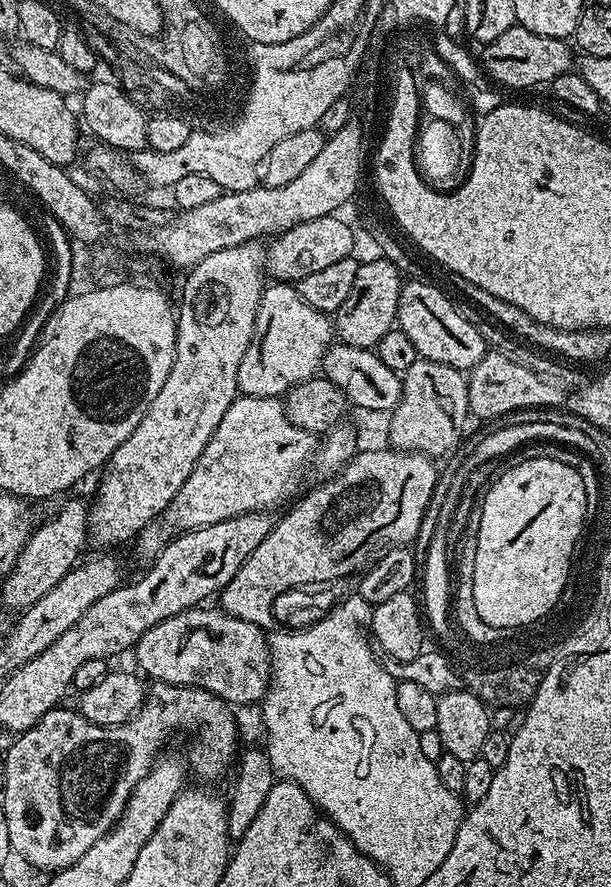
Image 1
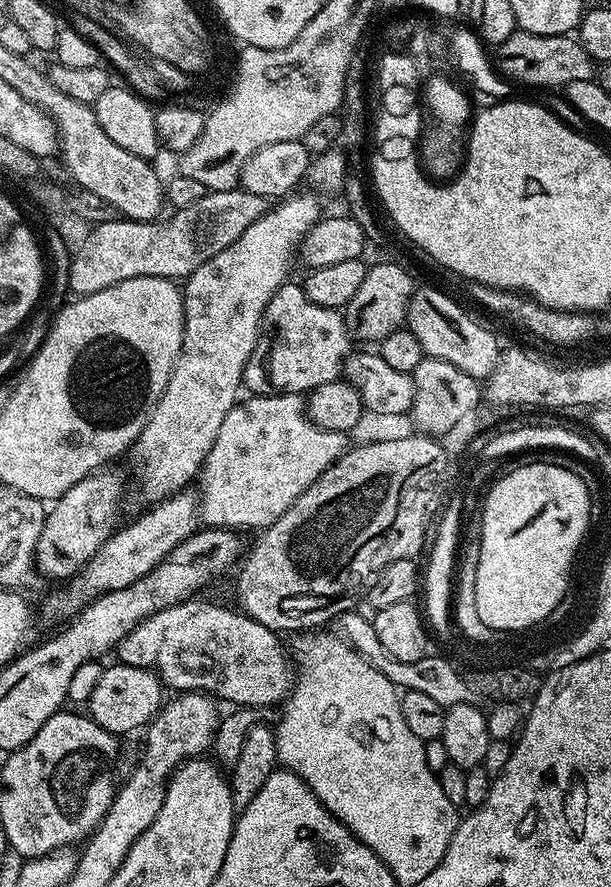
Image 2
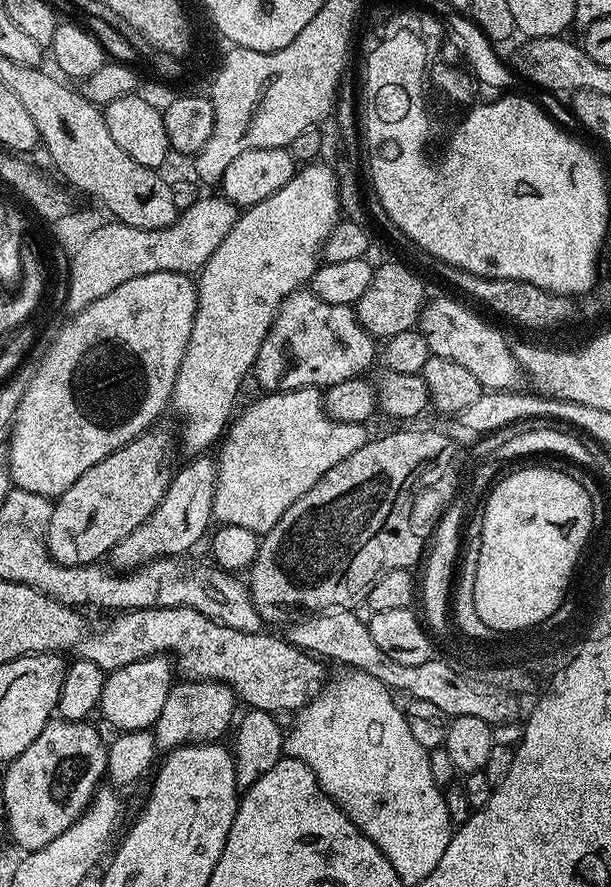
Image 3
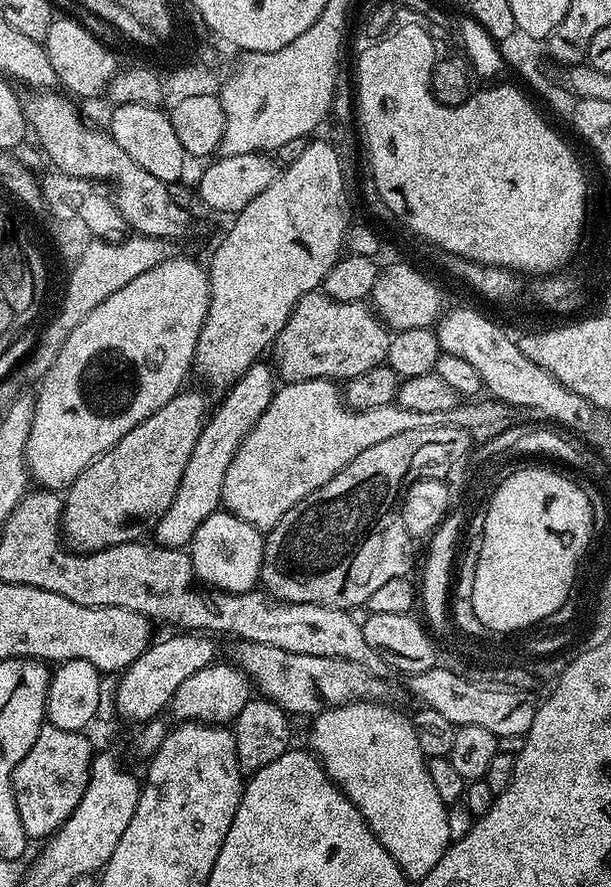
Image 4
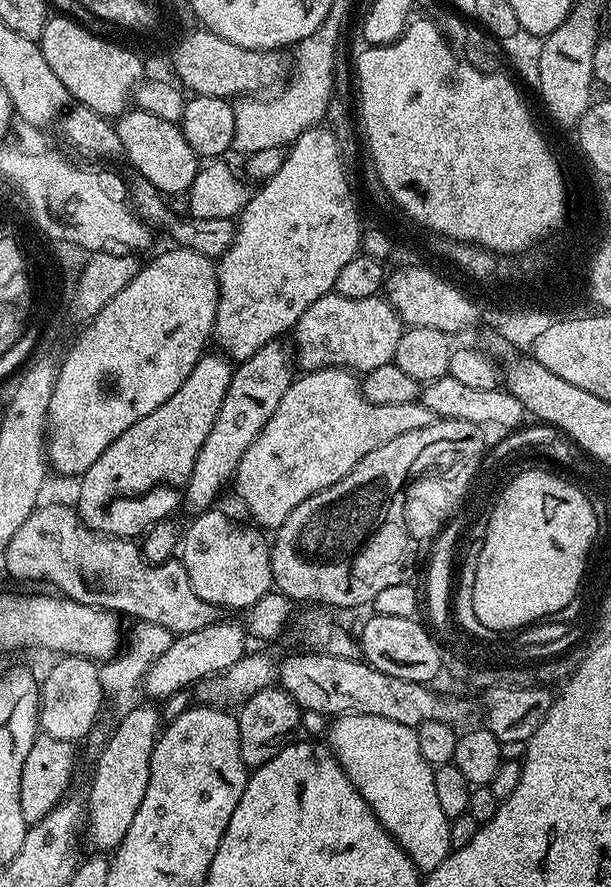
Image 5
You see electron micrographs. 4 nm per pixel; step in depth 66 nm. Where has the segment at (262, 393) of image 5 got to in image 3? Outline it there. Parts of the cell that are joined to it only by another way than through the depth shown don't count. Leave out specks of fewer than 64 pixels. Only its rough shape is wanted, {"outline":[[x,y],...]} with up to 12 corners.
{"outline":[[216,460],[175,469],[110,553],[116,570],[183,557],[214,524]]}

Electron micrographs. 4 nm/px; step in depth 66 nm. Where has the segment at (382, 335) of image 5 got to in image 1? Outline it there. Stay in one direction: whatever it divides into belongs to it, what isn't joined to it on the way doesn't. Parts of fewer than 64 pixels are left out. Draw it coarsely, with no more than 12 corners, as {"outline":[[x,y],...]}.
{"outline":[[265,287],[241,396],[283,397],[323,369],[329,313]]}

